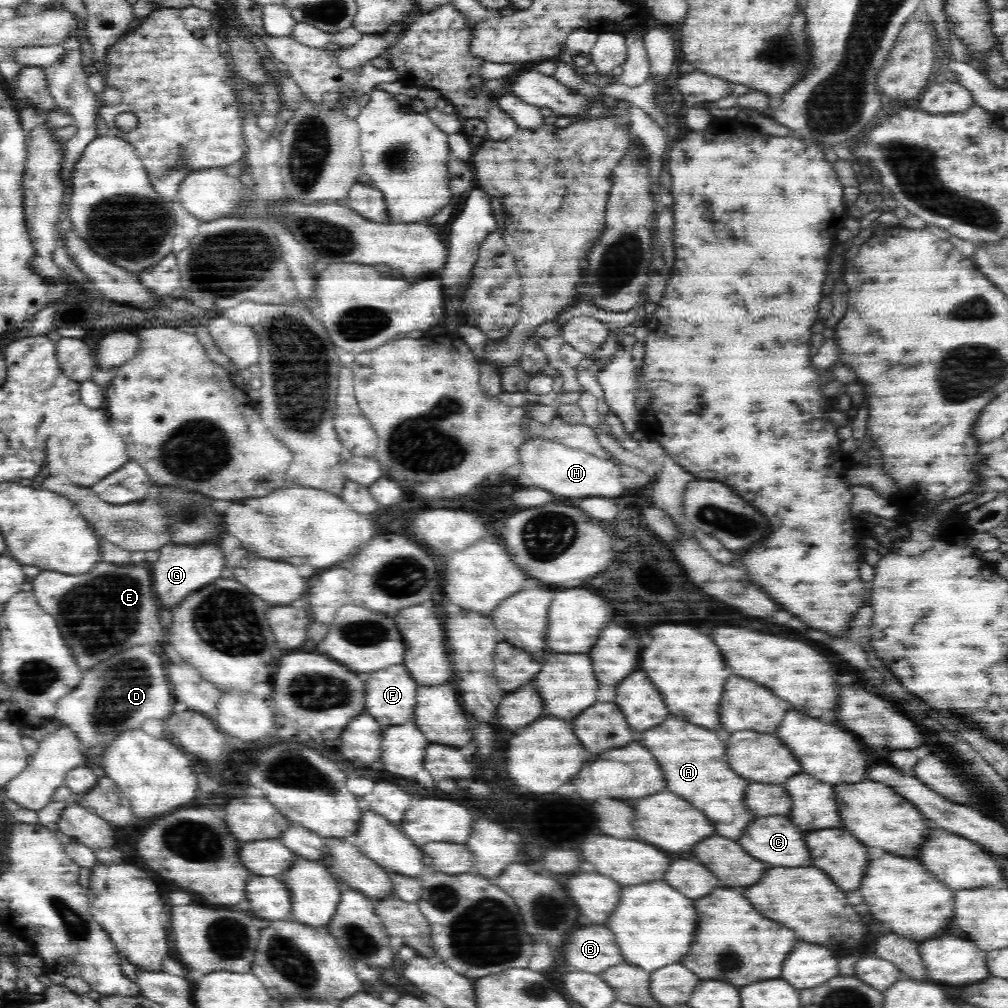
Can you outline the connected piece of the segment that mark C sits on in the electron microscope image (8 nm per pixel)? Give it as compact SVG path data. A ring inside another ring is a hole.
M770 816L754 820L754 826L738 840L754 858L762 858L772 866L808 866L810 852L798 826L786 816Z

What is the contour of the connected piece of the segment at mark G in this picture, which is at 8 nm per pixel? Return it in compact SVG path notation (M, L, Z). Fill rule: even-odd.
M166 544L159 548L160 556L154 565L154 590L160 596L162 606L172 608L178 602L186 600L190 593L201 589L222 577L222 570L226 564L226 557L222 549L214 548L214 544L202 544L202 546L191 546Z

